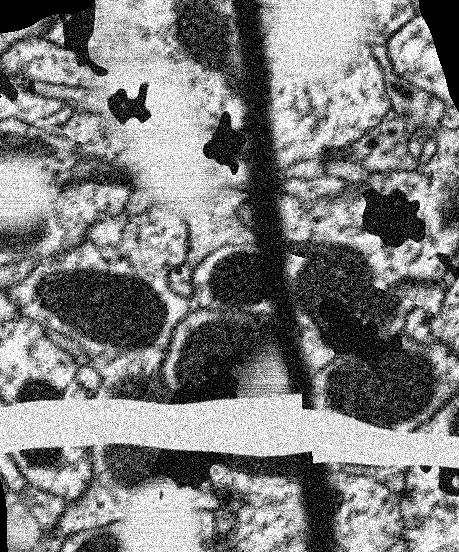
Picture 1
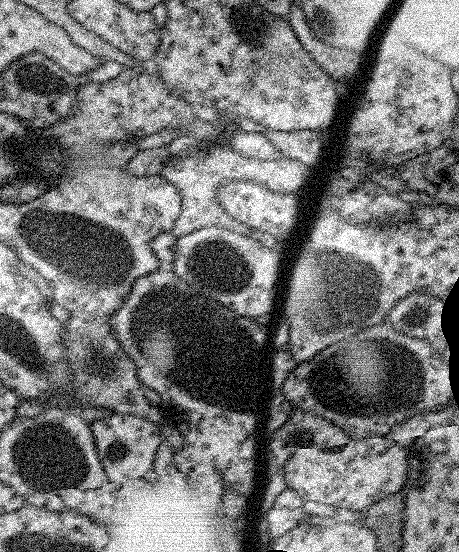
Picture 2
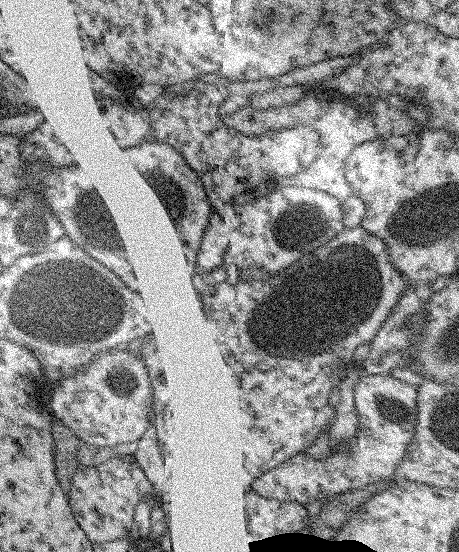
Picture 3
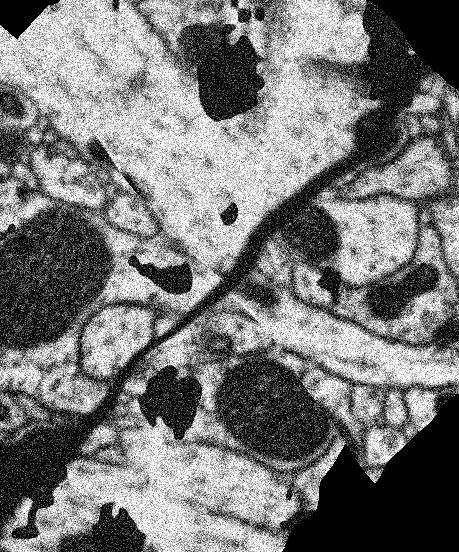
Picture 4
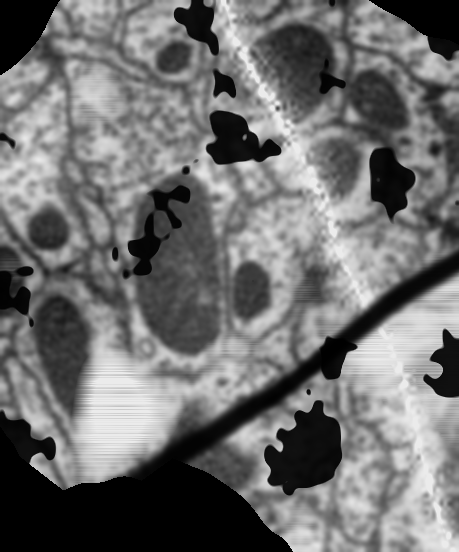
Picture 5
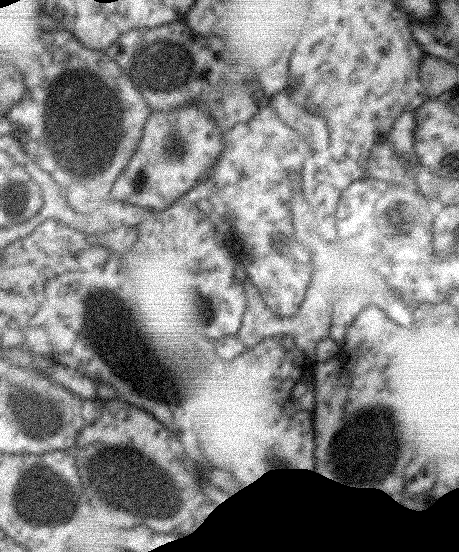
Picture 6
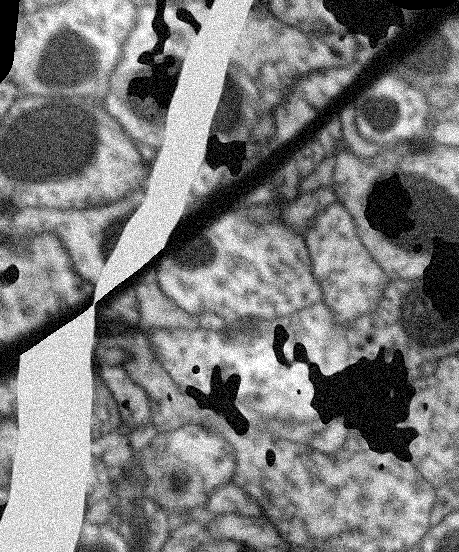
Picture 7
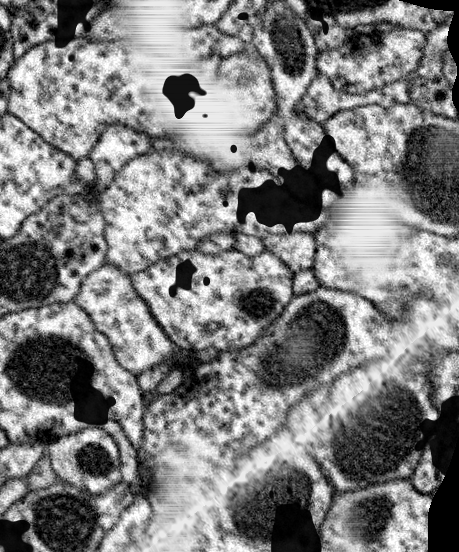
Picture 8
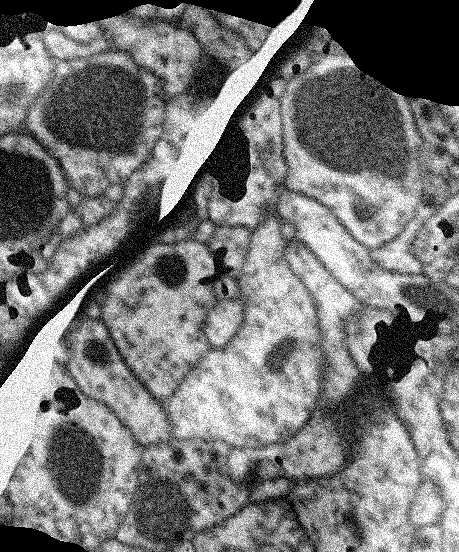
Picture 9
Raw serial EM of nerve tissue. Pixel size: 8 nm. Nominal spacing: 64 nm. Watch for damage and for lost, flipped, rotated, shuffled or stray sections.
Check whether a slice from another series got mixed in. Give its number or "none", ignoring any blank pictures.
4

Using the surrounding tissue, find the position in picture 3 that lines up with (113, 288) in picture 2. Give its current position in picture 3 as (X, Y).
(396, 254)

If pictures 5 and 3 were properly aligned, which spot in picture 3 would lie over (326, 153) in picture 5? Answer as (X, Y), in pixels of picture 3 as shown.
(99, 227)

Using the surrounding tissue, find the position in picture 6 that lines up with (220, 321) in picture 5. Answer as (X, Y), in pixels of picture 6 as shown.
(200, 346)

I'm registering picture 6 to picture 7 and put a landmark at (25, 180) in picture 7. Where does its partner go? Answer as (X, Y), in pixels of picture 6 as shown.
(172, 480)

